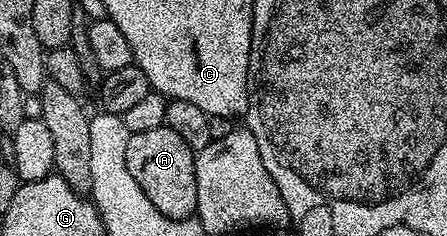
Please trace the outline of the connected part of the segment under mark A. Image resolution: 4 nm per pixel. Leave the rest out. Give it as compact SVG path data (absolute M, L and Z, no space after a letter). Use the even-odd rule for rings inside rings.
M170 128L143 130L130 135L125 147L127 170L139 182L139 190L151 198L151 206L172 220L188 220L197 210L197 183L195 166L197 158L191 146Z

